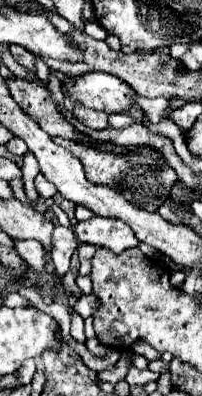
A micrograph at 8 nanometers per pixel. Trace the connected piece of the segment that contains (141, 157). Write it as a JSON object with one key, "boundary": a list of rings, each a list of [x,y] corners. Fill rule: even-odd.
{"boundary":[[[85,135],[83,141],[73,141],[73,139],[63,139],[63,137],[55,137],[55,141],[59,145],[63,145],[65,149],[71,149],[71,153],[81,159],[81,163],[85,167],[85,175],[91,183],[107,185],[107,187],[115,189],[117,193],[121,193],[131,205],[147,209],[147,211],[157,211],[167,201],[167,197],[171,195],[171,189],[179,181],[175,169],[167,163],[163,153],[151,145],[141,145],[141,147],[137,147],[135,153],[117,155],[117,153],[95,147],[95,143],[89,135]]]}

